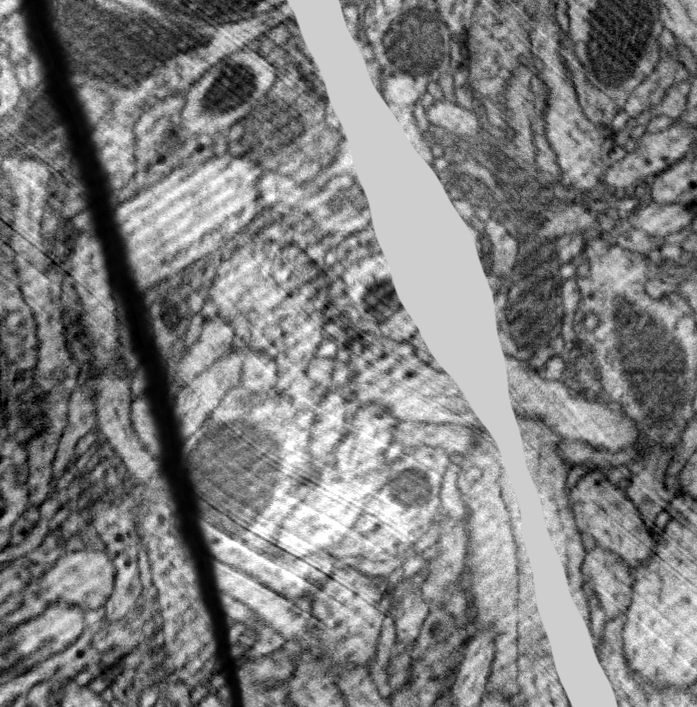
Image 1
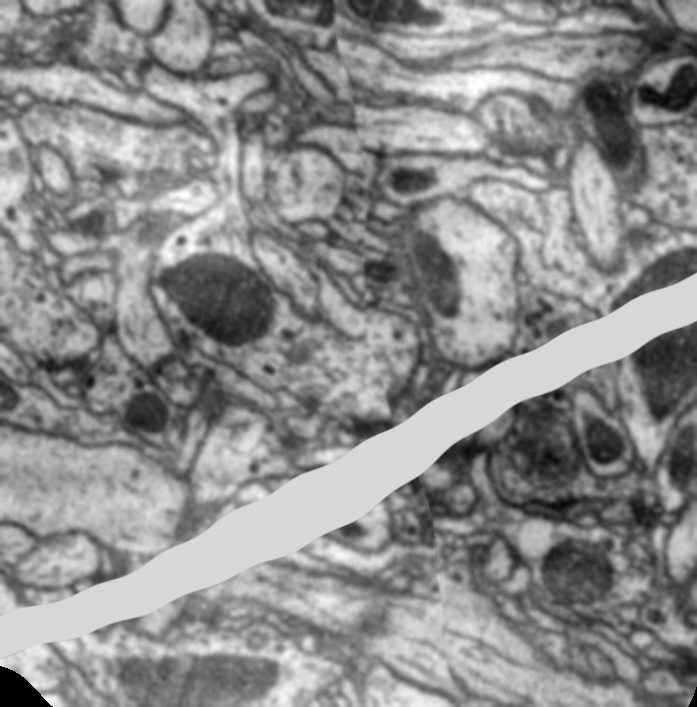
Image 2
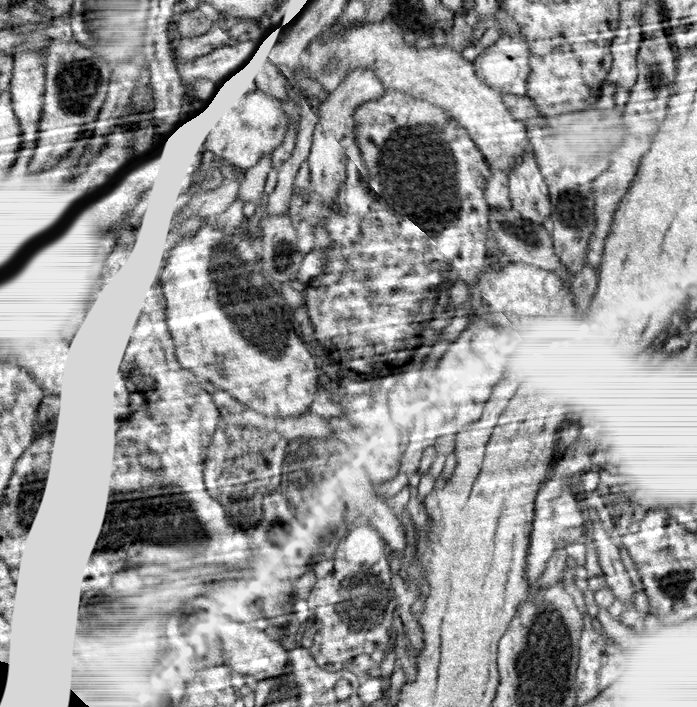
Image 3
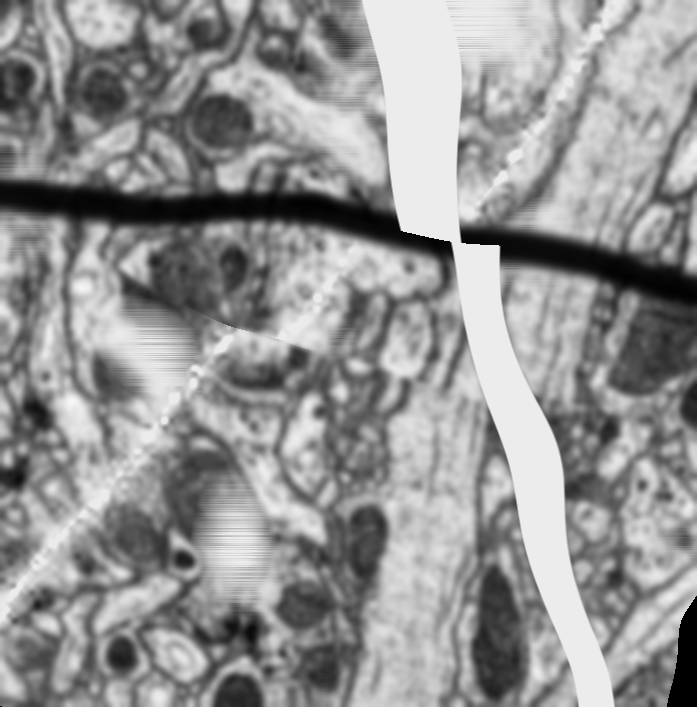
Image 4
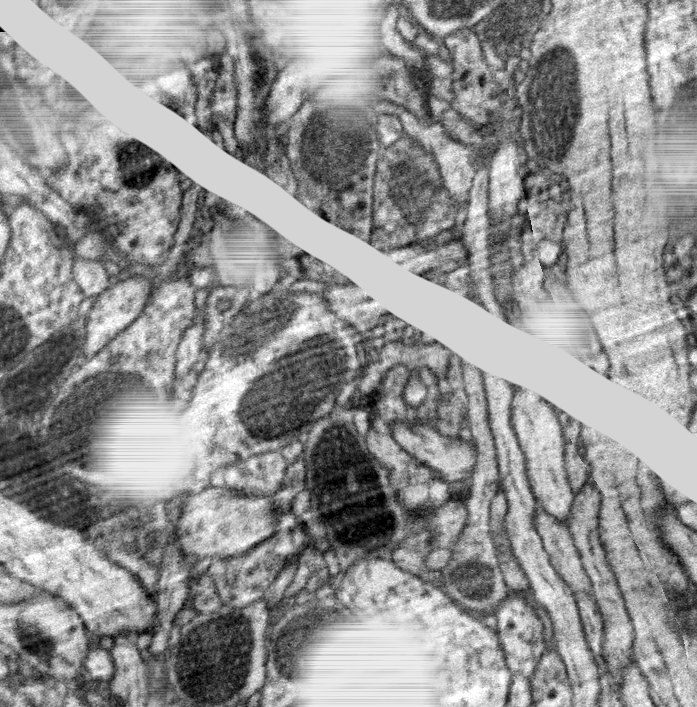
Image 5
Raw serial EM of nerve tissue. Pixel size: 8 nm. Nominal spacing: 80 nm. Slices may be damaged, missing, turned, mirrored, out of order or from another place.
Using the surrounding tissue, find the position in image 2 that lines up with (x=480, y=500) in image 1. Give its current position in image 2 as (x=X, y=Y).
(x=109, y=469)

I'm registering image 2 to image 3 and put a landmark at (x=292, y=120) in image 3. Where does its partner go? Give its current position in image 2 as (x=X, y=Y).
(x=270, y=206)

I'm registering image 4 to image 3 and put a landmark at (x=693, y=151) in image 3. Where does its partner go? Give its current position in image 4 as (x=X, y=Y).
(x=600, y=168)

